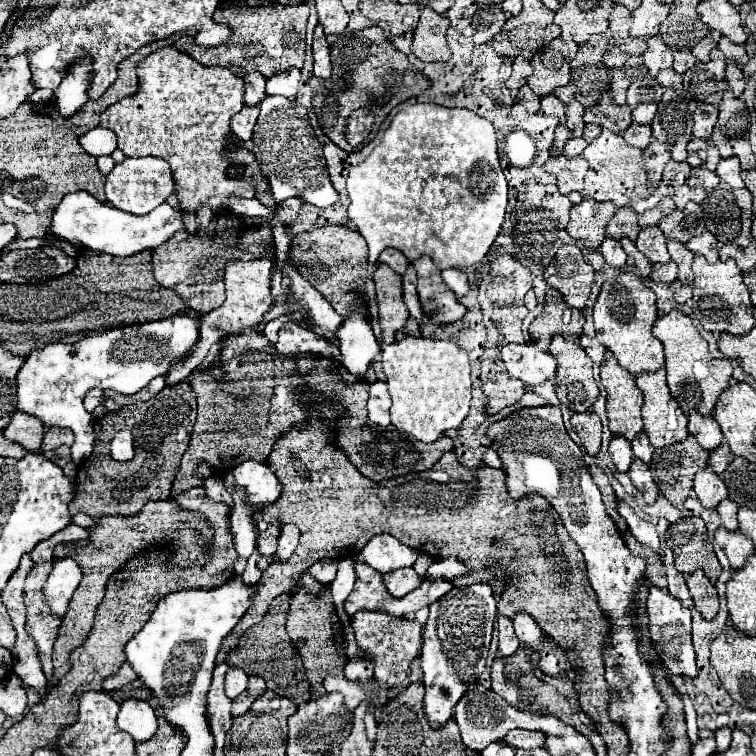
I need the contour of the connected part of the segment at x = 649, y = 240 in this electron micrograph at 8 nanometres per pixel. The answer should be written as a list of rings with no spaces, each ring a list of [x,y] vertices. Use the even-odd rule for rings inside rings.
[[[658,227],[640,229],[636,247],[642,255],[646,255],[652,263],[668,263],[670,255],[666,251],[666,237]]]

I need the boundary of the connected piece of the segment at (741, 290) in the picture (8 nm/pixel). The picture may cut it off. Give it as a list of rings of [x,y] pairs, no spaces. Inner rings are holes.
[[[696,255],[694,257],[694,297],[690,299],[694,319],[706,329],[706,331],[728,331],[732,335],[746,335],[754,327],[754,317],[752,317],[752,303],[750,303],[750,291],[742,281],[742,271],[736,267],[734,259],[728,261],[718,261],[710,265],[704,257]]]

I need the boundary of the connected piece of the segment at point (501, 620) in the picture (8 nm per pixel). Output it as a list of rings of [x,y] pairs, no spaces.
[[[498,617],[498,657],[508,657],[520,647],[510,617]]]

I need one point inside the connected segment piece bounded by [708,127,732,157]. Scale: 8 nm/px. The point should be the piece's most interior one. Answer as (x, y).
(718, 140)

